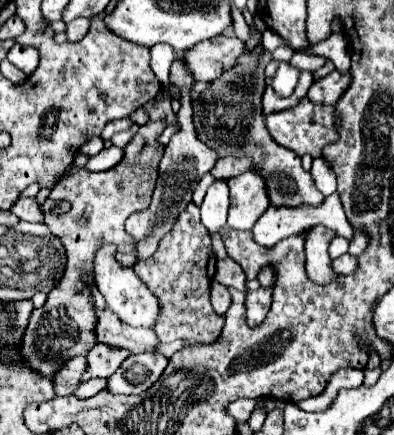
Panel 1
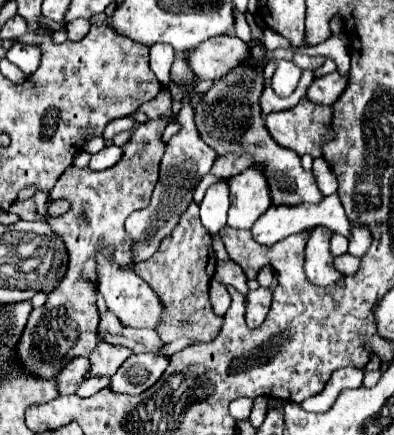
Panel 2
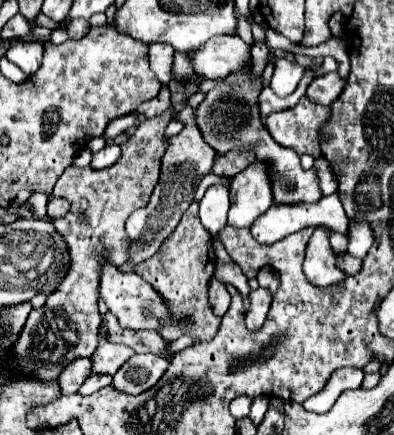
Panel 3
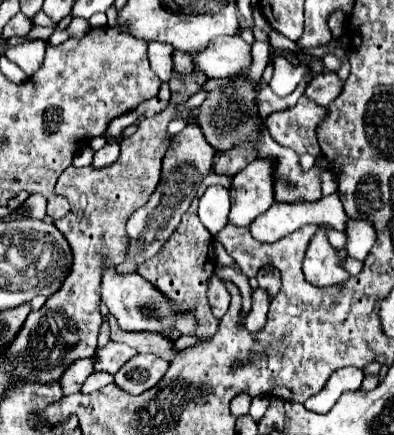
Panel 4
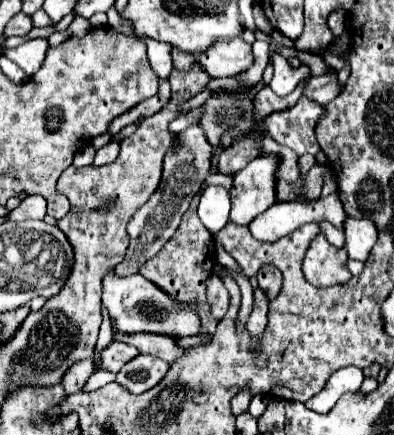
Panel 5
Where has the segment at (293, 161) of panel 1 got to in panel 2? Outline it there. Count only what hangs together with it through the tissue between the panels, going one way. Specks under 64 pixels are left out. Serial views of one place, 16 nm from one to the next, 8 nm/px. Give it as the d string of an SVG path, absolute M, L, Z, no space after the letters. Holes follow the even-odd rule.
M248 58L248 64L244 68L236 68L236 72L230 72L230 76L224 76L216 80L214 88L208 90L202 98L202 102L194 108L196 112L196 126L200 128L202 140L218 152L218 156L224 156L228 152L242 152L248 150L254 156L254 162L264 164L270 180L270 192L274 204L288 204L296 206L302 202L318 204L322 200L322 192L318 190L316 176L312 170L304 170L300 166L300 158L290 148L284 148L272 140L268 130L264 128L264 120L260 116L260 92L264 88L262 74L254 74L252 70L254 60Z

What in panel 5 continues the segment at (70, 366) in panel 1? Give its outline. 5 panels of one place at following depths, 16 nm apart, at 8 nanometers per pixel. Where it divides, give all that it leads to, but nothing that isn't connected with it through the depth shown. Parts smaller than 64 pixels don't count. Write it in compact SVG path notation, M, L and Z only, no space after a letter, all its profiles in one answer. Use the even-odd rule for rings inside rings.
M88 358L88 360L80 360L76 362L62 378L62 386L66 390L66 394L74 394L74 392L82 392L88 376L92 376L94 372L94 360Z

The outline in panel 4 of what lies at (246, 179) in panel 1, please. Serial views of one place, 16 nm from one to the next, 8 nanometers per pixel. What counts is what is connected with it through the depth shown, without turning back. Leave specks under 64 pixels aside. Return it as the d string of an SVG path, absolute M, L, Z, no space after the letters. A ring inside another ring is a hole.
M266 156L266 158L256 158L252 164L244 168L244 172L238 172L232 180L230 188L230 200L232 200L232 210L230 210L230 222L236 226L250 226L250 222L266 212L274 204L274 170L276 170L276 160Z

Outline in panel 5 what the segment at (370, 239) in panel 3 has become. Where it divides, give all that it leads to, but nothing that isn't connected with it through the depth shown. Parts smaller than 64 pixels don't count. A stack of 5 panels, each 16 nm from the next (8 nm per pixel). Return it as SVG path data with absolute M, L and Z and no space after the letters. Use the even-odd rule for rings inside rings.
M346 218L342 224L342 232L344 232L344 248L348 252L350 260L360 260L366 262L370 256L372 246L378 240L378 228L374 224L374 220L370 218Z

